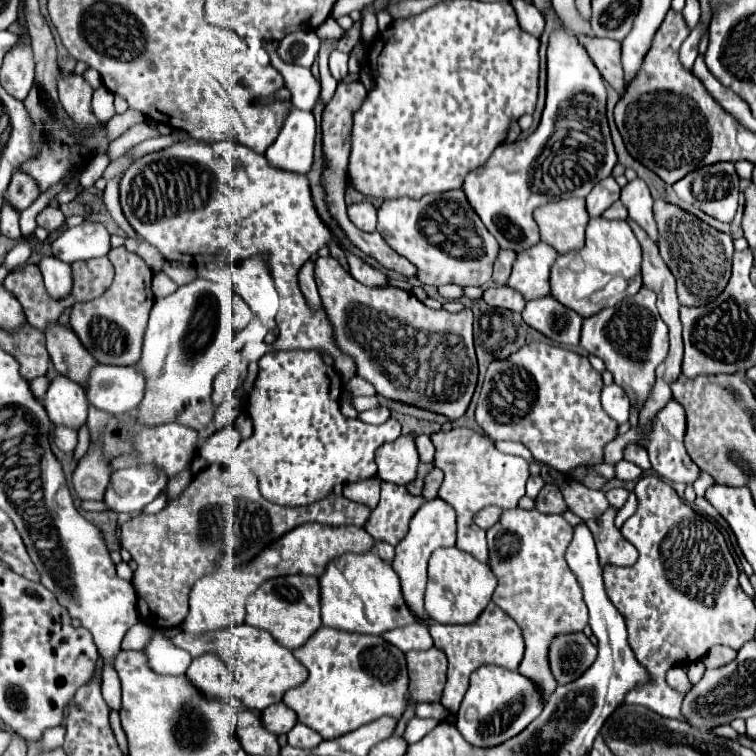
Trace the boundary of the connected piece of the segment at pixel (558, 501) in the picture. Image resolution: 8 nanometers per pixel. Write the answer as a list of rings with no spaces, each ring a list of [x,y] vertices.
[[[545,485],[541,489],[541,493],[537,495],[537,511],[547,515],[555,515],[555,513],[563,515],[567,511],[567,505],[557,485]]]

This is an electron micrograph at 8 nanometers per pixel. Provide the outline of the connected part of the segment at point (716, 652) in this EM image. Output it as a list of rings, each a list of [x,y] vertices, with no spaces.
[[[716,645],[709,649],[709,653],[703,657],[703,663],[707,669],[717,669],[717,667],[733,661],[736,656],[737,652],[734,649]]]

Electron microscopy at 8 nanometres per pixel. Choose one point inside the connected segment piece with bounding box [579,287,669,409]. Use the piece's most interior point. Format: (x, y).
(631, 339)

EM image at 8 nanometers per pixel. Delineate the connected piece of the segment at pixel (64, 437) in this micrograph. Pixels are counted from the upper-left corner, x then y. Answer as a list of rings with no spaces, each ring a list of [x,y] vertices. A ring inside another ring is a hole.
[[[55,427],[53,429],[53,441],[59,449],[65,451],[73,451],[77,445],[77,431],[75,429],[67,429],[67,427]]]

